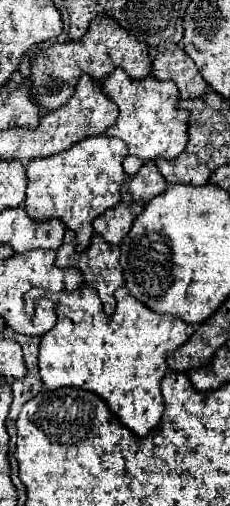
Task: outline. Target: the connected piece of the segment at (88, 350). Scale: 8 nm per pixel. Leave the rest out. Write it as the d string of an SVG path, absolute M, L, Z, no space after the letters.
M83 284L75 292L59 292L57 296L53 296L53 302L57 304L57 324L41 336L39 344L39 374L43 384L49 390L63 386L89 390L105 400L117 420L121 420L121 424L125 424L125 428L129 428L135 436L147 436L159 424L163 414L163 396L159 382L167 374L165 360L173 350L189 340L189 336L193 334L193 326L185 324L177 316L165 316L145 308L141 302L129 296L125 288L117 290L117 308L113 316L107 316L103 312L99 296L87 284Z

